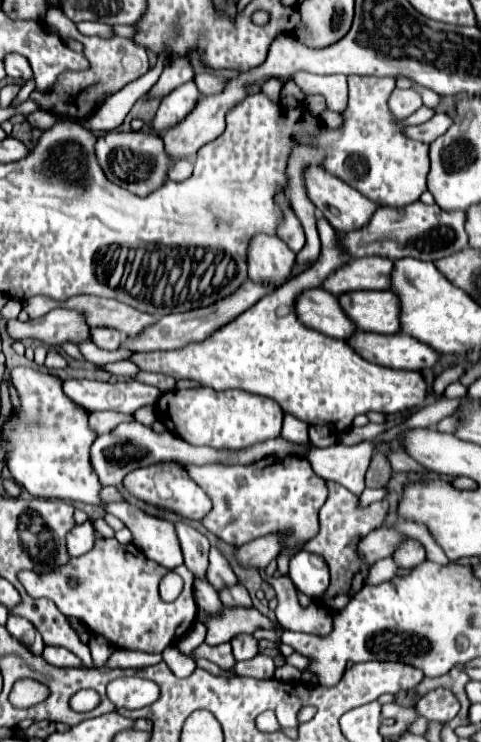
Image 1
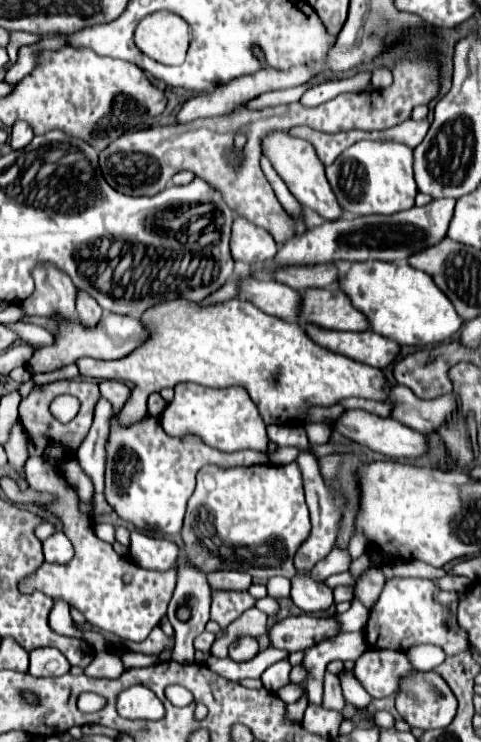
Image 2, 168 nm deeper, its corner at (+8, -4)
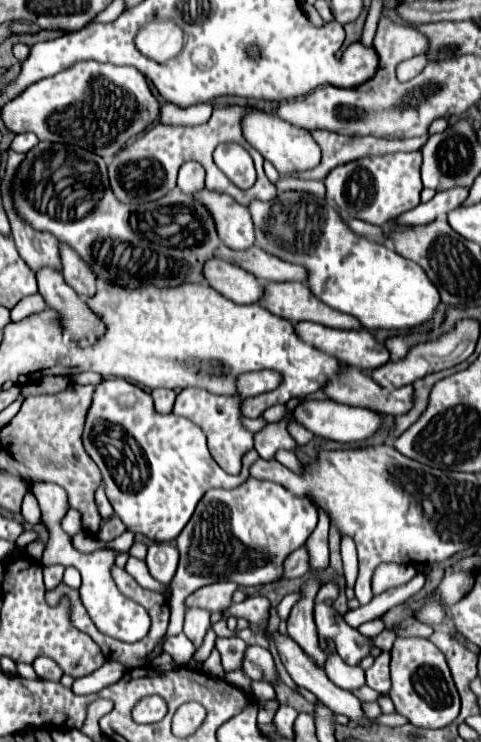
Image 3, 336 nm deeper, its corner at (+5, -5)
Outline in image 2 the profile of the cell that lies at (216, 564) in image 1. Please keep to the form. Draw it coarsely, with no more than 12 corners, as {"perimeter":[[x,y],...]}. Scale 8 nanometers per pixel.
{"perimeter":[[213,591],[211,621],[225,629],[255,605],[247,591]]}

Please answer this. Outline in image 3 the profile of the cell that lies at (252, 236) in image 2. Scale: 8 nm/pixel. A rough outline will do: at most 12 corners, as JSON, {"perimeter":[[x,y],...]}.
{"perimeter":[[222,192],[192,194],[214,216],[220,240],[232,250],[254,244],[246,206]]}

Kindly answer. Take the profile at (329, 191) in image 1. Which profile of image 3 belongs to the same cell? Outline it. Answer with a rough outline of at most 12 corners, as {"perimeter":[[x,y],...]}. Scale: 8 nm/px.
{"perimeter":[[264,110],[242,134],[280,174],[310,170],[320,148],[304,128]]}

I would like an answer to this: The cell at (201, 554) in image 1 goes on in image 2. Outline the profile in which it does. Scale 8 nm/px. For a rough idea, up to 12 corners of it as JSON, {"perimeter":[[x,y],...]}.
{"perimeter":[[177,565],[169,603],[177,663],[193,661],[193,639],[209,621],[211,587],[205,571]]}

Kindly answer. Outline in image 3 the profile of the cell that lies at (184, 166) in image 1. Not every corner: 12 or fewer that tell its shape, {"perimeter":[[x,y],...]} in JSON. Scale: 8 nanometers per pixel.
{"perimeter":[[186,162],[178,188],[186,194],[204,188],[204,168]]}

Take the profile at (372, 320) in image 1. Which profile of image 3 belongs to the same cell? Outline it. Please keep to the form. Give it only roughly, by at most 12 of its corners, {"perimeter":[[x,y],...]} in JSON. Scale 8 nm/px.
{"perimeter":[[302,282],[264,284],[260,306],[292,324],[360,328]]}

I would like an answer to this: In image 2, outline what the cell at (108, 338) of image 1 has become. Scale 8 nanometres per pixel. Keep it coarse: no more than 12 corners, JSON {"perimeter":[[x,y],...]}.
{"perimeter":[[87,293],[77,295],[77,319],[97,327],[103,309]]}

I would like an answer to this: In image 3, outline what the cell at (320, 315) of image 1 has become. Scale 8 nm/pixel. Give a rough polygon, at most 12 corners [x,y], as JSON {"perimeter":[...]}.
{"perimeter":[[208,260],[204,280],[224,298],[254,304],[262,284],[224,260]]}

